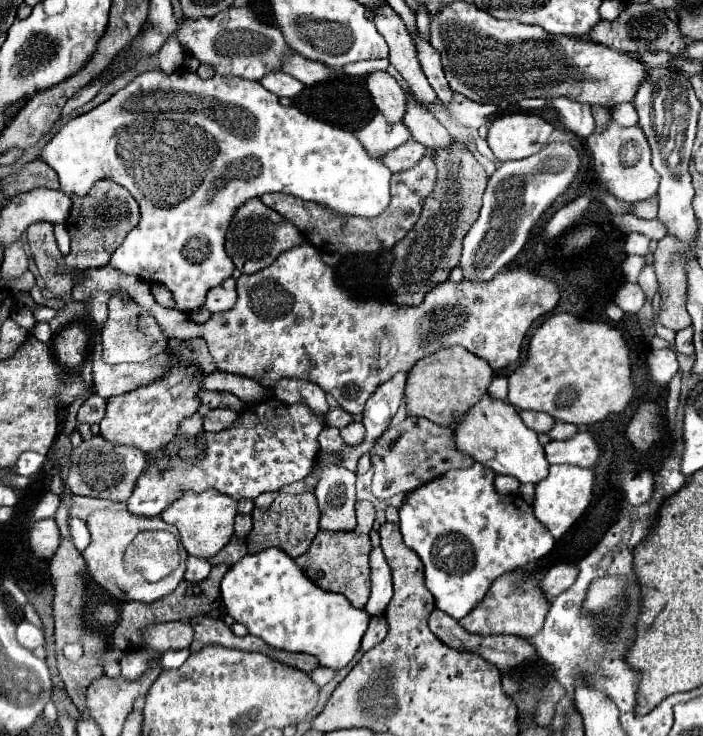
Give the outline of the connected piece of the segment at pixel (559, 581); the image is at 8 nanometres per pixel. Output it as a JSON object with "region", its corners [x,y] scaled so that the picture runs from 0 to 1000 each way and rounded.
{"region":[[[791,766],[774,780],[774,785],[768,791],[768,802],[785,818],[791,810],[797,810],[802,802],[808,802],[817,793],[819,783],[822,783],[819,769],[814,769],[814,766]]]}

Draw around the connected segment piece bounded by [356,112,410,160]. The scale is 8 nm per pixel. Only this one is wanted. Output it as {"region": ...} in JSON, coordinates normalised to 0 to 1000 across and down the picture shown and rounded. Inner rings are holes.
{"region":[[[538,152],[518,174],[506,179],[506,188],[515,193],[518,204],[532,215],[541,217],[555,204],[566,201],[578,190],[583,190],[583,177],[569,168],[552,168],[549,160]]]}

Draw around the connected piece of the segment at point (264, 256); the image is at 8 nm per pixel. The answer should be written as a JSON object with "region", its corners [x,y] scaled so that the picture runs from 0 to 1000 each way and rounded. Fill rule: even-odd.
{"region":[[[361,269],[336,288],[321,318],[321,342],[344,372],[361,372],[384,361],[401,342],[418,337],[421,332],[430,332],[430,326],[432,326],[430,318],[415,302],[393,291],[387,283],[376,280],[370,269]]]}

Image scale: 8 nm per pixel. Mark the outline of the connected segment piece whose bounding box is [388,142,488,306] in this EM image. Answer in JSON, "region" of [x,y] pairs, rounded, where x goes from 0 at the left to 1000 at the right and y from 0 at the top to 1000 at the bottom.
{"region":[[[646,193],[637,204],[620,207],[623,226],[620,258],[606,269],[595,304],[575,326],[560,334],[560,359],[555,364],[555,410],[563,416],[595,416],[609,394],[637,380],[646,361],[654,356],[657,326],[680,296],[694,239],[663,198]]]}

